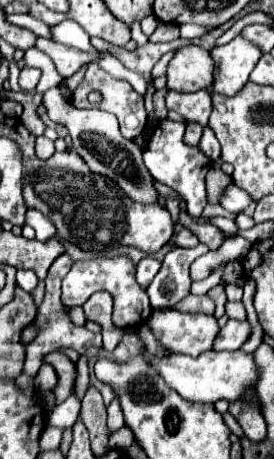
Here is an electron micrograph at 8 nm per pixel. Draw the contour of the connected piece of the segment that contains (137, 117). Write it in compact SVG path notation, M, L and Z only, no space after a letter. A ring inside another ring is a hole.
M91 63L87 67L87 75L85 79L79 83L79 87L75 89L73 93L73 99L71 103L79 109L89 109L89 107L99 107L103 111L109 111L113 113L117 119L119 119L119 125L121 125L121 133L127 137L127 139L135 139L137 135L141 135L141 131L145 129L145 123L147 123L147 111L145 111L145 105L143 105L143 97L127 83L127 81L119 81L115 77L111 77L107 71L103 71L97 63ZM91 89L99 89L101 95L103 95L103 101L99 105L91 105L87 101L87 93Z

